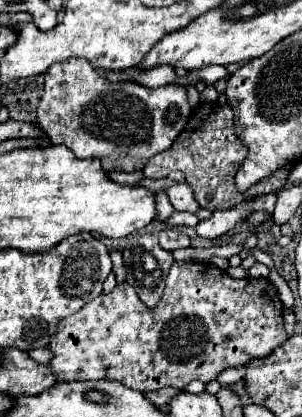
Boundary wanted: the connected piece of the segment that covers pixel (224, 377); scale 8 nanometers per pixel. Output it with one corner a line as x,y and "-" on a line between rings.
228,367
228,369
224,369
224,371
216,377
216,381
218,381
222,387
226,387
226,385
232,385
232,383
240,381
242,377
244,377
244,369
242,369
242,367

